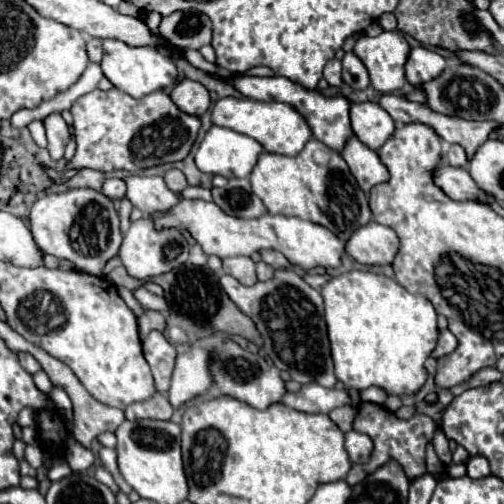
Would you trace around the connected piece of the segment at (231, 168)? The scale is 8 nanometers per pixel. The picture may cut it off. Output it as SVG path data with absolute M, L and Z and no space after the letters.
M213 126L205 134L195 154L195 164L201 172L207 174L247 178L253 172L261 152L263 146L257 140L229 128Z

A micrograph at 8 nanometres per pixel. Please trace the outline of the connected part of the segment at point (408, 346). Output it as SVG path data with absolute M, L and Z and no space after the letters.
M353 270L321 288L335 376L351 390L377 386L387 394L417 394L429 374L425 360L437 346L437 312L429 298L407 292L393 278Z

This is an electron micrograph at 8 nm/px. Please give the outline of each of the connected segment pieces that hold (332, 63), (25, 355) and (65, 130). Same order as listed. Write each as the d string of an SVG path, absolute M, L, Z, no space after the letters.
M333 58L327 62L325 70L323 70L323 78L331 84L331 86L341 86L341 60Z
M19 352L19 362L21 362L21 366L23 366L29 374L35 374L35 372L41 370L41 364L39 364L29 352Z
M53 112L49 114L45 120L43 120L43 126L45 126L45 134L47 134L47 150L51 154L51 158L61 158L63 156L63 150L65 150L65 144L69 140L69 126L67 122L63 120L63 116L59 112Z

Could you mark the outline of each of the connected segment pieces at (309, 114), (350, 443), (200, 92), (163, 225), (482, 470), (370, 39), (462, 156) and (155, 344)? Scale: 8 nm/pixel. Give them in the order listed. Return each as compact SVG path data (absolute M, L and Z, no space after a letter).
M229 76L223 80L225 84L233 86L235 90L239 90L243 96L253 98L253 100L277 100L277 102L287 102L291 104L297 112L301 112L305 116L305 120L309 122L311 130L313 130L313 138L321 140L323 144L327 144L333 150L341 150L341 146L345 144L345 140L353 134L349 130L349 106L351 102L345 100L343 96L333 96L333 98L325 98L315 90L305 90L303 86L297 86L295 82L289 82L287 78L281 76L273 76L273 78L259 78L259 76Z
M351 430L351 432L345 434L345 448L347 448L353 464L369 462L371 452L373 452L373 440L367 434Z
M183 78L179 80L173 90L171 90L171 100L179 106L179 110L187 112L187 114L195 114L195 116L203 116L209 108L211 108L211 100L209 100L209 92L203 84Z
M179 196L179 202L169 210L153 212L149 214L149 218L153 220L157 230L185 228L207 256L215 254L219 258L229 258L229 256L251 256L253 252L259 252L259 250L277 250L285 254L295 266L301 266L307 270L315 266L325 266L325 268L339 266L343 244L345 244L323 226L297 216L263 214L261 218L239 218L239 216L225 214L215 202L187 200L183 196Z
M471 456L465 466L467 466L467 476L469 478L485 478L485 476L491 474L489 464L483 456Z
M399 32L359 36L353 50L369 70L371 86L379 92L395 92L405 86L405 60L409 44Z
M449 144L447 150L445 150L445 160L451 164L451 166L457 166L457 168L467 168L467 154L465 154L465 148L459 146L459 144Z
M153 330L143 342L143 354L147 364L151 366L157 392L165 394L169 390L169 382L175 366L175 356L177 356L175 346L163 336L163 332Z

